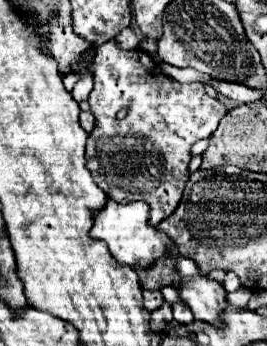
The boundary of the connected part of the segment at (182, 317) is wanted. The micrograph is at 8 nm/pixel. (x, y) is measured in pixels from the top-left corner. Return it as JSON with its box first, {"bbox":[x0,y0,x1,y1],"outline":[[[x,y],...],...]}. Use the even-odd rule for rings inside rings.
{"bbox":[173,301,193,323],"outline":[[[183,301],[173,303],[173,319],[175,319],[177,323],[191,323],[191,321],[193,321],[191,309],[189,309]]]}

